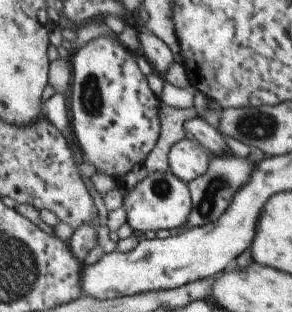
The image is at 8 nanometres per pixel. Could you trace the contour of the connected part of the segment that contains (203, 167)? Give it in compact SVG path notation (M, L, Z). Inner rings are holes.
M183 136L169 152L171 171L186 184L204 176L210 166L210 160L211 153L188 136Z

